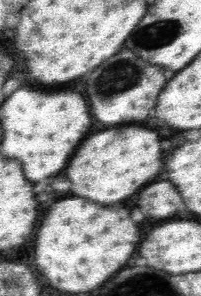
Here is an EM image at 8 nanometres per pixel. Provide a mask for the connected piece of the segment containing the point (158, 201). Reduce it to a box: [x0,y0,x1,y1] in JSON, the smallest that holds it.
[138,181,182,219]

